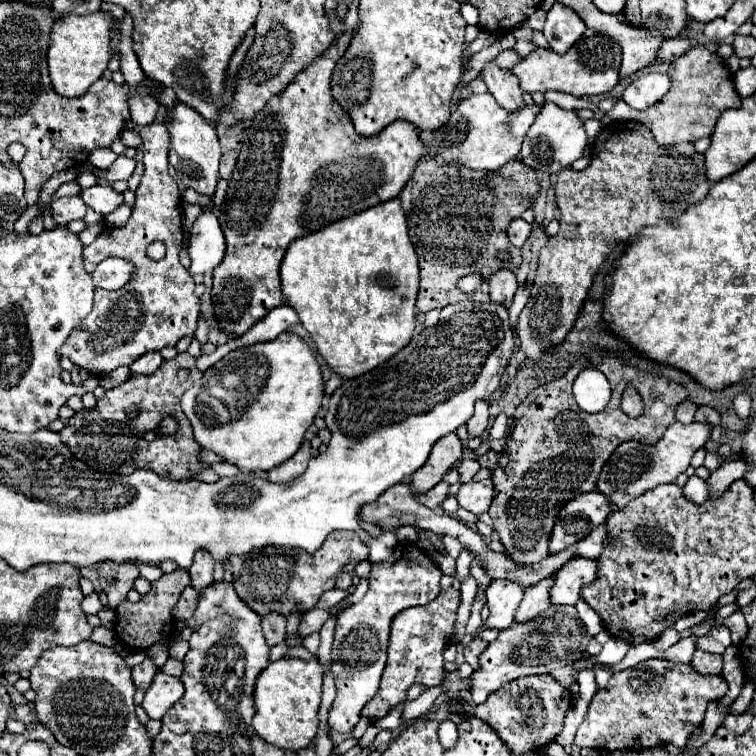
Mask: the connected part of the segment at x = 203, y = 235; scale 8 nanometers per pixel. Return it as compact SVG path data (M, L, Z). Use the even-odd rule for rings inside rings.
M200 214L192 226L192 236L190 236L190 274L200 278L206 272L214 270L222 258L224 258L224 250L226 250L226 240L222 234L222 228L218 224L218 218L214 214Z

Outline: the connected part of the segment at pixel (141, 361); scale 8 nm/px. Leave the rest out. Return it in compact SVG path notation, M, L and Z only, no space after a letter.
M160 352L144 354L144 358L138 358L130 366L130 376L150 376L150 374L154 374L160 368L162 362L164 362L164 358L160 356Z

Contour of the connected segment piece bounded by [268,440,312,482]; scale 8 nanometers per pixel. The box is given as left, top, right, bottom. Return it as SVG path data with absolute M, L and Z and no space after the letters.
M304 440L302 446L298 448L298 452L292 458L288 458L280 466L274 466L272 470L268 470L268 480L270 482L288 482L292 478L298 478L306 470L308 460L310 460L310 454L312 454L310 442Z

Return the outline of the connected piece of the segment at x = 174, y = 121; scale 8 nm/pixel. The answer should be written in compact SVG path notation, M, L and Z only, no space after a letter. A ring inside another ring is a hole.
M176 100L174 108L166 110L164 124L170 132L170 146L168 146L170 166L176 170L180 182L200 194L214 194L218 184L218 162L222 152L220 152L218 136L210 126L210 122L204 120L198 112L194 112L184 102Z

